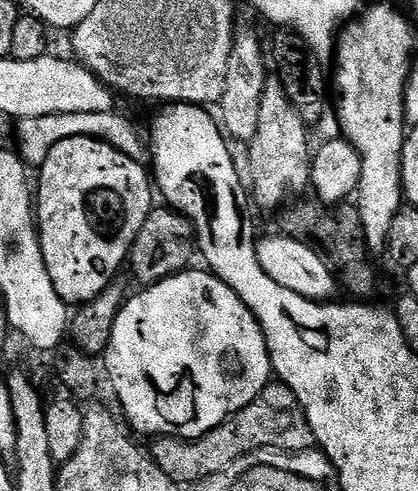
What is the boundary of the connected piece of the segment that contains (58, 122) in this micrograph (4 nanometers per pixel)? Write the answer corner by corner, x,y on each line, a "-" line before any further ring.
78,112
22,118
19,119
18,126
20,126
20,154
32,168
39,168
44,163
46,156
50,156
50,148
54,148
54,144
62,144
62,140
70,140
74,136
102,140
141,164
147,163
150,158
150,146
145,135
143,138
139,128
130,119
123,118
119,112

